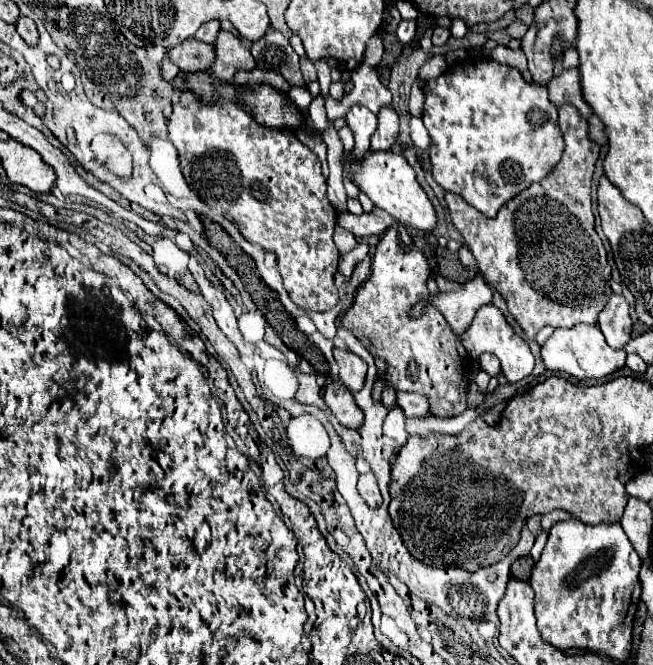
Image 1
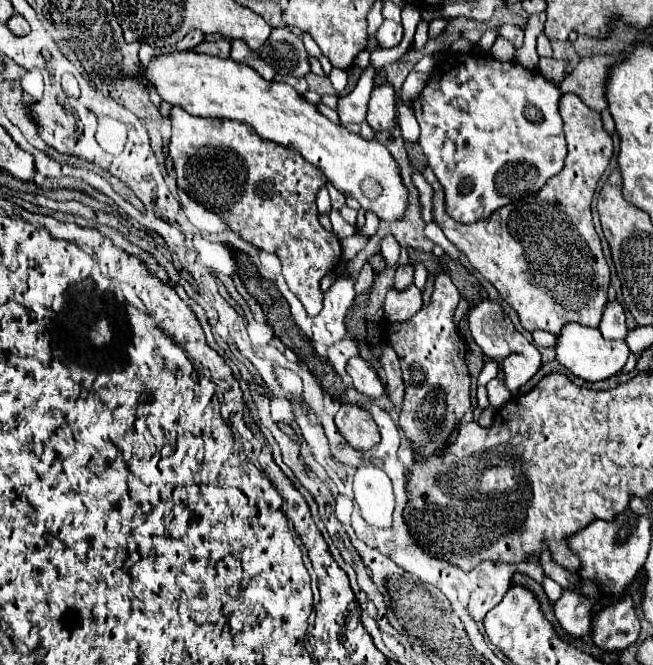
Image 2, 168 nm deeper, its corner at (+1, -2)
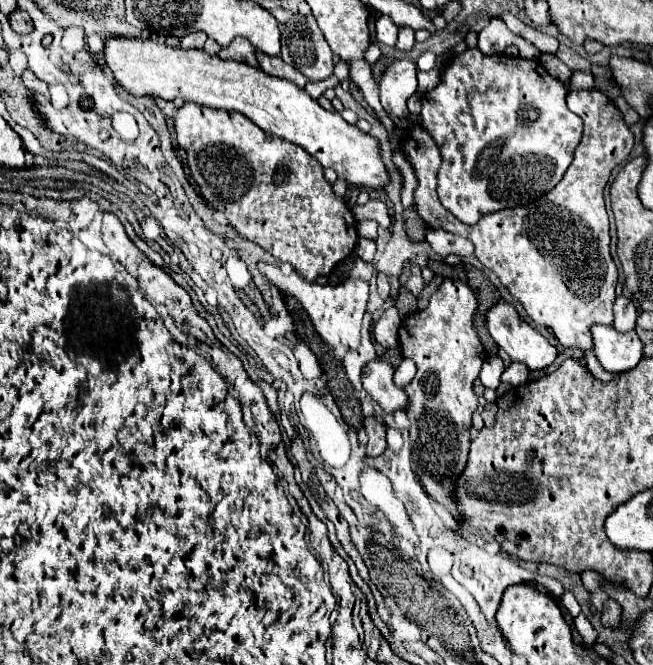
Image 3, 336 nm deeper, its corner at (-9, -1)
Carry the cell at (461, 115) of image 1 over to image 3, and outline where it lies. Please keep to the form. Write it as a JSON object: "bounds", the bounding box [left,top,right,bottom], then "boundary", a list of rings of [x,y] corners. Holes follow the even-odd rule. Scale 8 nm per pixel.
{"bounds":[422,49,582,225],"boundary":[[[466,49],[464,53],[450,57],[442,67],[442,79],[440,79],[438,87],[428,91],[422,97],[422,125],[432,135],[432,139],[436,141],[436,145],[440,149],[440,157],[442,157],[442,163],[440,163],[440,169],[438,169],[438,185],[436,185],[440,203],[460,221],[474,225],[486,213],[494,213],[494,211],[500,211],[500,209],[506,209],[506,207],[520,207],[520,205],[526,205],[526,203],[546,195],[548,191],[552,191],[560,183],[560,179],[564,177],[568,165],[572,163],[574,149],[576,149],[576,145],[580,143],[580,137],[582,137],[582,119],[566,107],[566,93],[568,93],[566,87],[560,85],[558,79],[550,77],[540,61],[528,61],[528,59],[522,59],[522,57],[506,57],[504,53],[482,55],[478,49]]]}

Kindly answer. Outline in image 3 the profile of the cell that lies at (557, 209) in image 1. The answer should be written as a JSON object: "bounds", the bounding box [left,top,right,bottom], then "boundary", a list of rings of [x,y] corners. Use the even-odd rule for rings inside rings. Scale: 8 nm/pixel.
{"bounds":[402,89,634,349],"boundary":[[[584,89],[584,91],[570,91],[566,97],[568,109],[582,117],[584,121],[584,135],[580,145],[576,147],[574,161],[564,173],[562,181],[542,199],[524,205],[524,207],[512,207],[496,213],[488,213],[488,217],[480,219],[476,225],[464,225],[448,209],[444,209],[436,195],[436,171],[440,165],[440,151],[436,143],[432,141],[430,133],[424,131],[422,125],[416,125],[416,129],[404,129],[402,131],[402,153],[410,161],[416,177],[418,187],[414,191],[414,209],[430,229],[444,229],[454,235],[466,237],[474,245],[474,257],[488,269],[492,269],[502,285],[512,293],[516,301],[524,307],[528,317],[554,331],[556,339],[562,347],[576,347],[576,349],[592,349],[592,335],[590,325],[604,323],[612,325],[612,305],[614,305],[614,287],[618,279],[618,269],[610,257],[610,235],[608,235],[608,213],[604,207],[604,187],[608,183],[608,177],[612,169],[626,161],[630,155],[630,149],[634,145],[634,135],[624,123],[622,113],[616,109],[616,105],[602,95],[598,89]]]}

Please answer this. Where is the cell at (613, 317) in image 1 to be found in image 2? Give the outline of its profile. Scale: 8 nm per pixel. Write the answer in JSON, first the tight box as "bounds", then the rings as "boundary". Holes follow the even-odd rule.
{"bounds":[600,300,628,340],"boundary":[[[614,300],[606,304],[606,310],[602,314],[600,322],[600,332],[606,340],[624,340],[628,334],[626,328],[626,318],[624,318],[624,308]]]}

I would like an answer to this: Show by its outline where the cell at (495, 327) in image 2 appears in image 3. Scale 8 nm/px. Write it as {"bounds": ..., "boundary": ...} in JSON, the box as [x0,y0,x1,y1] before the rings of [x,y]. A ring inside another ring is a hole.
{"bounds":[486,303,558,371],"boundary":[[[508,303],[494,305],[490,309],[490,313],[486,315],[486,325],[488,325],[488,331],[494,337],[494,341],[512,357],[512,361],[526,363],[530,367],[530,371],[546,369],[548,365],[554,363],[554,359],[558,355],[556,347],[542,333],[538,333],[532,325],[528,325],[526,321],[522,321],[520,315],[518,315],[518,311],[512,305],[508,305]]]}

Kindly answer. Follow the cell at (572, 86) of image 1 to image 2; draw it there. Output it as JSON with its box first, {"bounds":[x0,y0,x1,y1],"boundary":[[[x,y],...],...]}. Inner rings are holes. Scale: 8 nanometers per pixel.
{"bounds":[558,56,616,112],"boundary":[[[614,56],[582,58],[578,62],[578,66],[574,68],[574,72],[570,72],[558,84],[558,90],[562,94],[572,92],[578,98],[582,98],[582,102],[586,106],[602,112],[608,106],[606,96],[604,96],[604,82],[606,82],[606,76],[608,76],[608,68],[610,68],[610,64],[614,64],[614,60],[616,60]]]}

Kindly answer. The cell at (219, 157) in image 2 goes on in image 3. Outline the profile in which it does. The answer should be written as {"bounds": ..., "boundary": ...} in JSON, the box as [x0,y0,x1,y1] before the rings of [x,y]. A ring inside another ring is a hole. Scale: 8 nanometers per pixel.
{"bounds":[174,103,358,281],"boundary":[[[184,103],[174,113],[174,129],[178,145],[188,153],[188,167],[202,197],[218,211],[222,211],[228,223],[248,241],[260,245],[276,259],[294,265],[294,269],[306,279],[314,281],[334,269],[336,263],[346,259],[358,241],[356,221],[350,205],[344,197],[332,191],[332,185],[324,179],[324,169],[318,161],[312,161],[304,149],[278,137],[268,137],[258,125],[252,125],[248,117],[224,109],[204,109],[204,105]]]}

